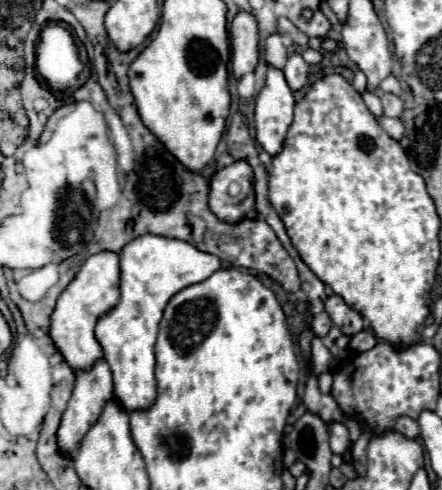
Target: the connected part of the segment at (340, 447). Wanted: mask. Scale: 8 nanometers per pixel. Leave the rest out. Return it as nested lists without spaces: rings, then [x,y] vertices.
[[[330,423],[330,449],[332,453],[344,453],[348,445],[349,431],[340,423]]]

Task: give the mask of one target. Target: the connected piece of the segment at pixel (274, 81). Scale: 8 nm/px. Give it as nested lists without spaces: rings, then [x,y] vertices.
[[[268,65],[266,85],[256,97],[256,139],[270,155],[282,149],[282,139],[292,123],[294,103],[284,71]]]

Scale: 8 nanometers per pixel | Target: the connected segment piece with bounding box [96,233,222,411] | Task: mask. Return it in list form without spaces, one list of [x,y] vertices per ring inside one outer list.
[[[140,235],[120,251],[120,301],[96,323],[96,339],[114,375],[114,399],[122,399],[126,411],[150,407],[156,395],[154,345],[158,323],[168,301],[184,287],[208,279],[222,267],[216,255],[204,253],[192,243],[162,235]]]

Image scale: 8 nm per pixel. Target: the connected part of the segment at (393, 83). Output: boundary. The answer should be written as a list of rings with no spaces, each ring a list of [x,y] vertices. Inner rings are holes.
[[[388,75],[382,83],[380,83],[380,89],[384,93],[394,93],[394,95],[402,95],[402,87],[400,87],[400,81],[394,77],[394,75]]]

